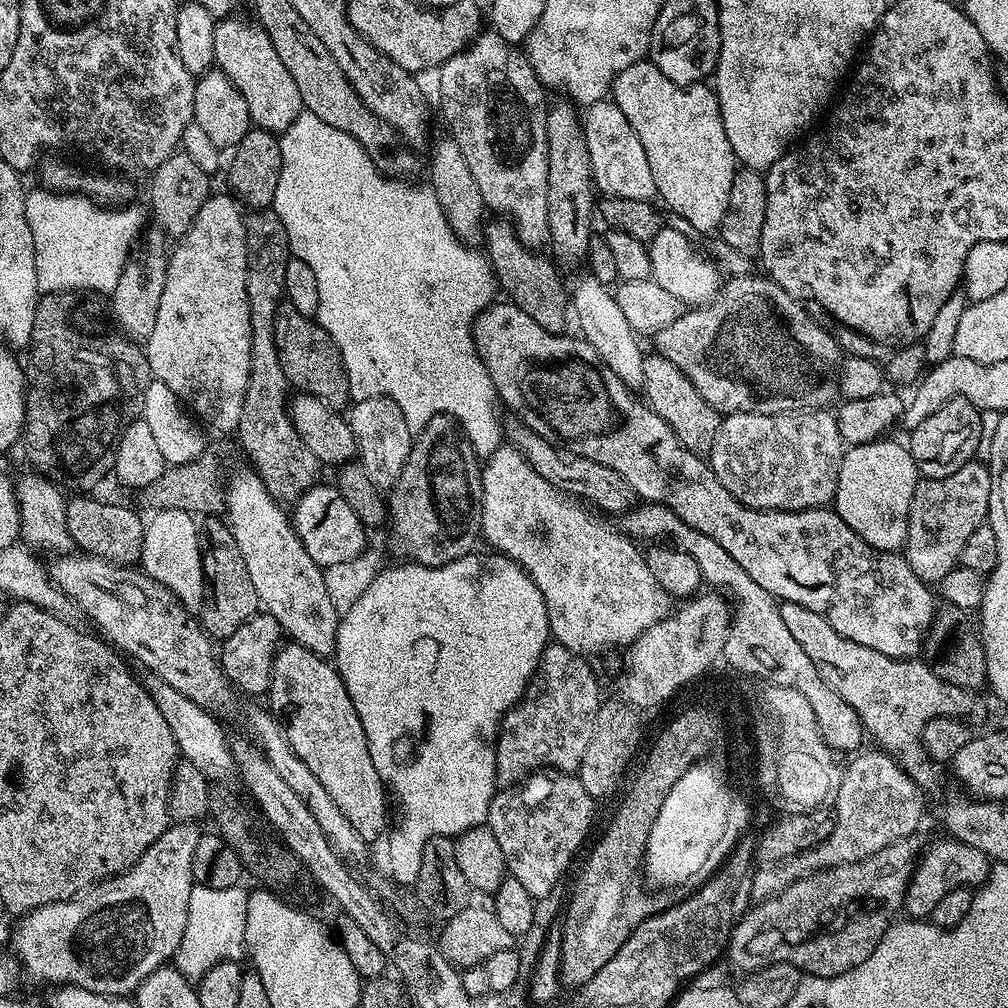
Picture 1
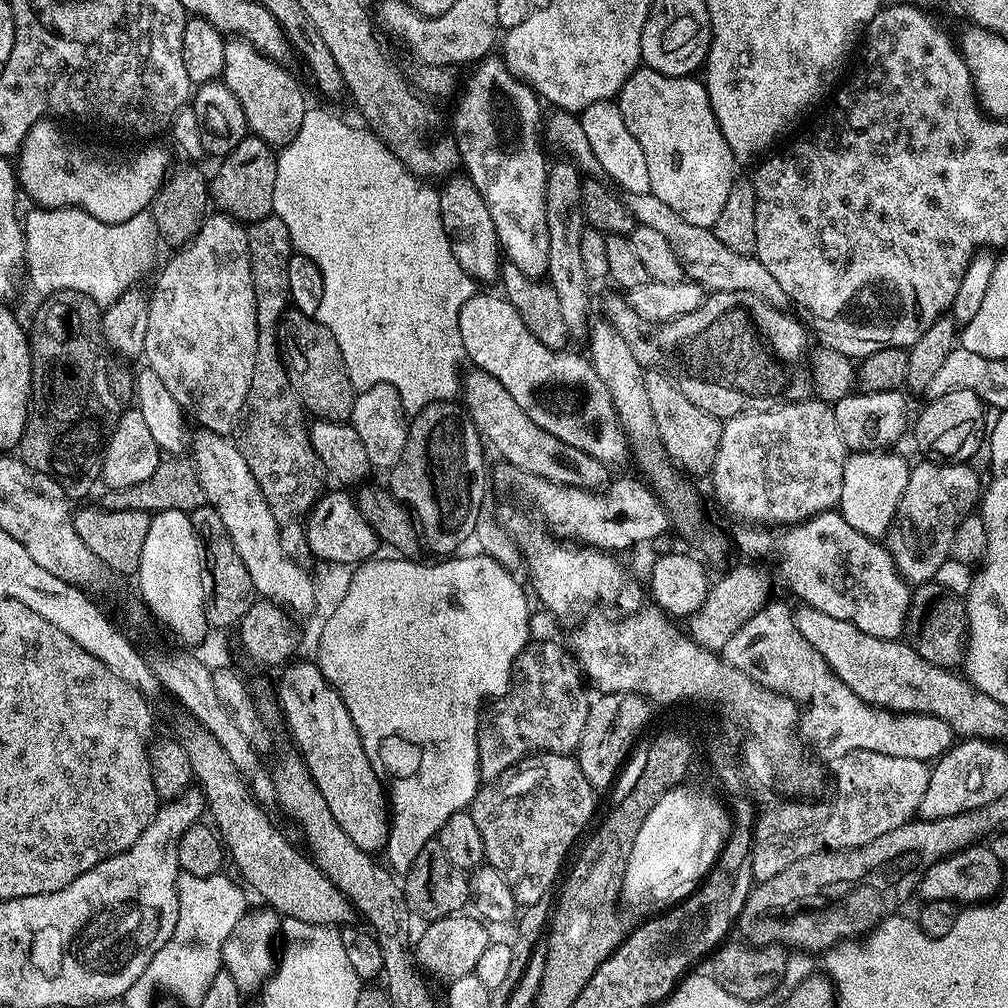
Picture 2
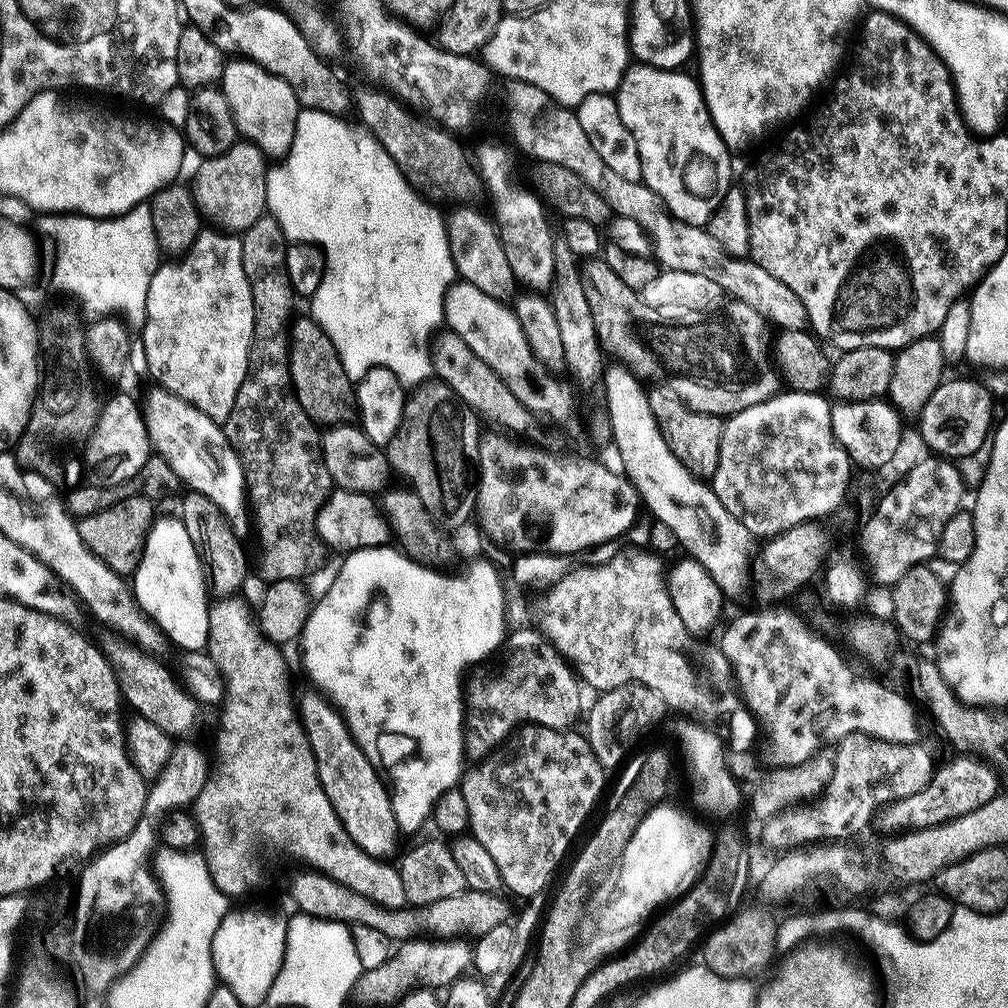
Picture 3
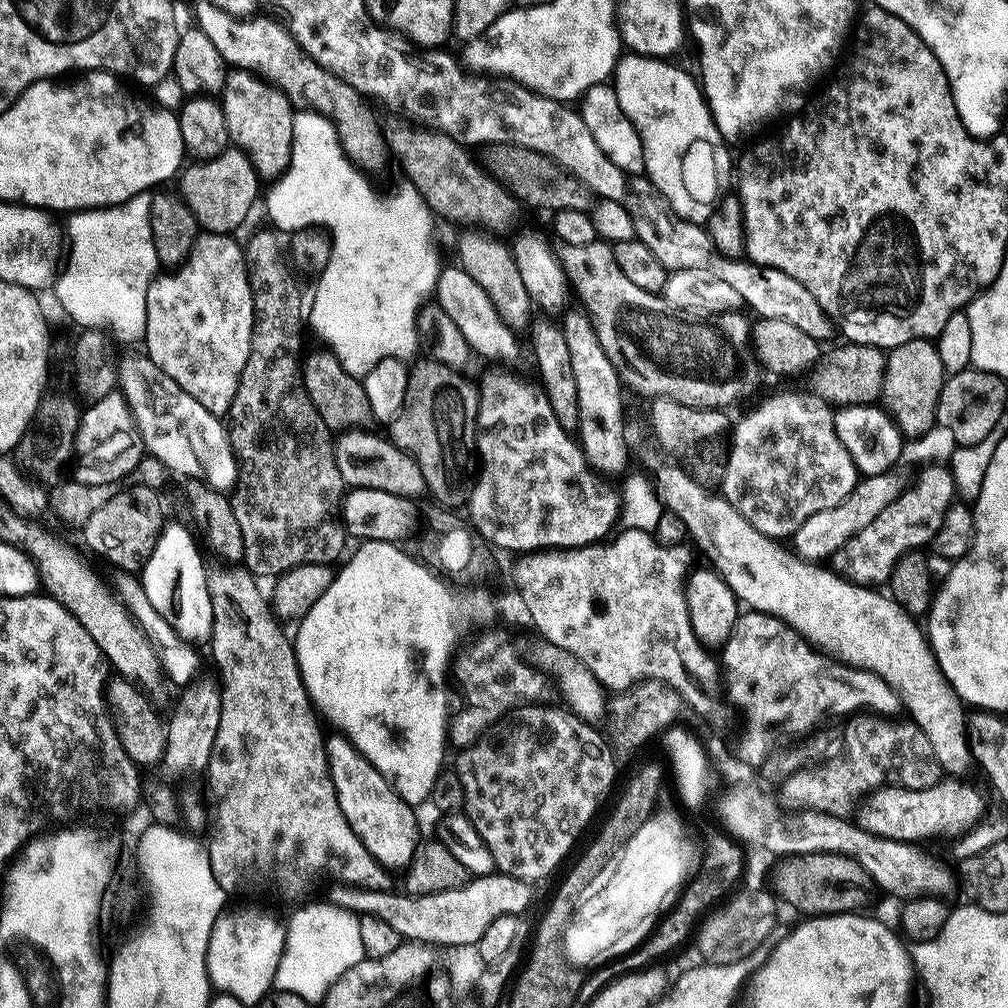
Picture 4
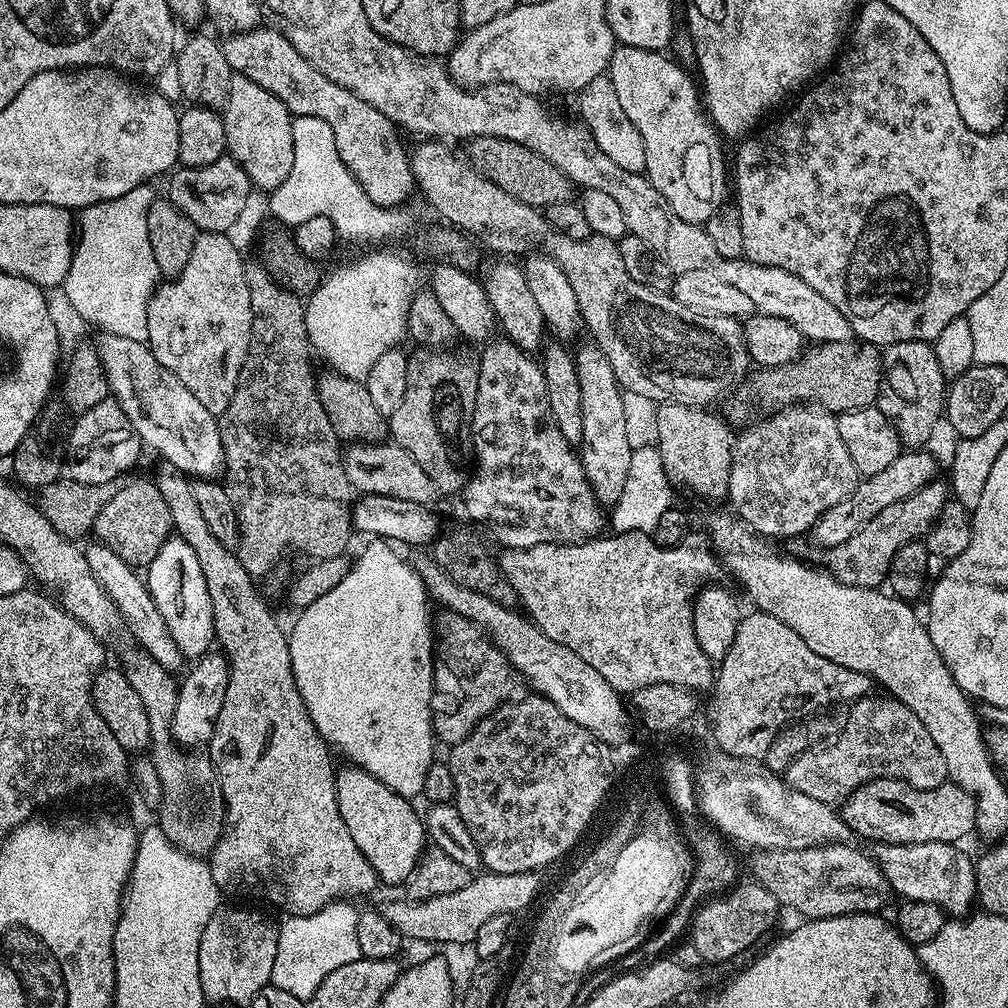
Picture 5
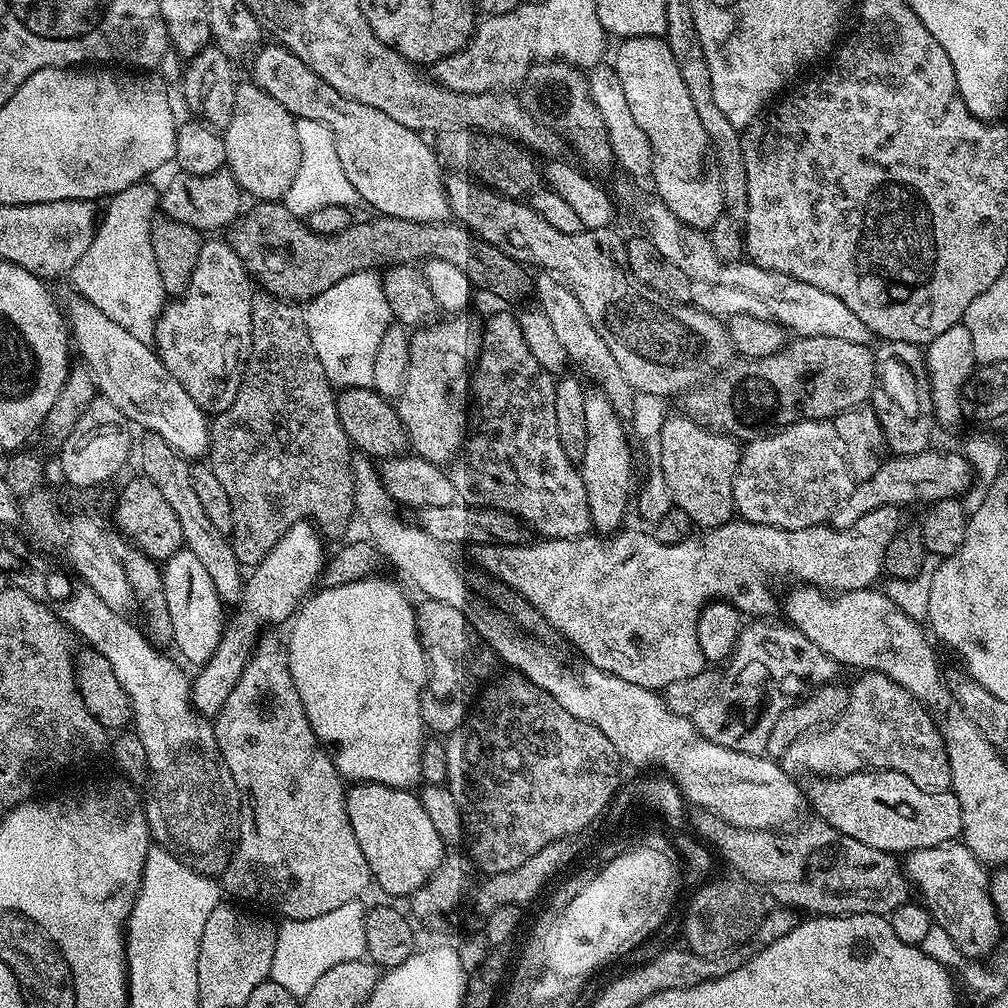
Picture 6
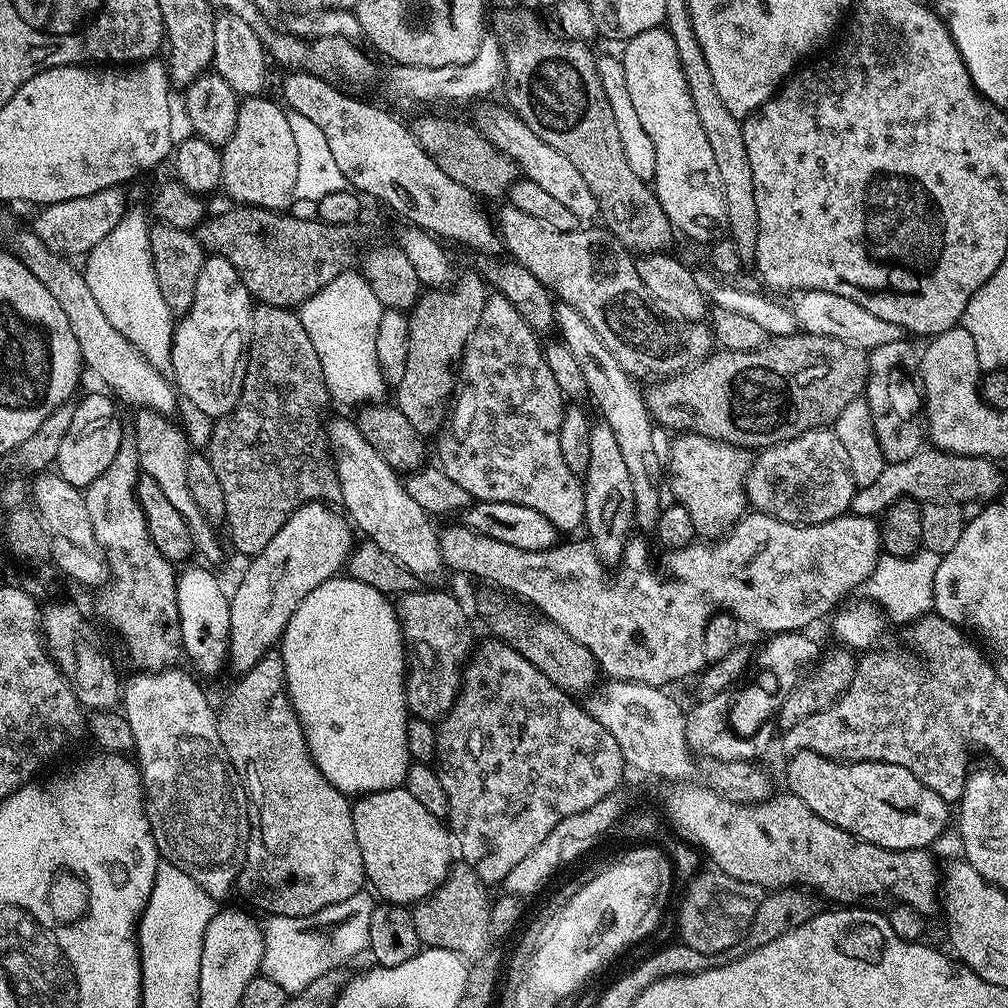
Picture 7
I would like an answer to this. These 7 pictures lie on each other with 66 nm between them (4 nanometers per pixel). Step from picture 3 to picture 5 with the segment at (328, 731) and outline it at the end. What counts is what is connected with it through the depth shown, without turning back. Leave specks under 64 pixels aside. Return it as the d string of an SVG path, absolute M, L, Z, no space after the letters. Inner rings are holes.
M357 766L336 768L336 797L342 820L358 850L370 862L377 877L388 884L403 885L425 855L426 831L421 813L412 809L413 801L390 790L374 774Z

